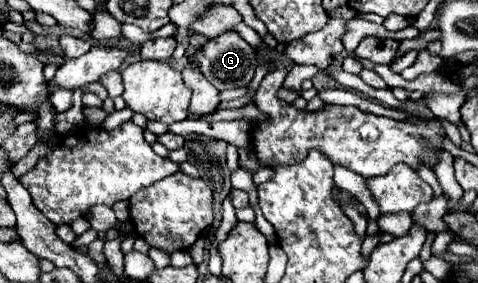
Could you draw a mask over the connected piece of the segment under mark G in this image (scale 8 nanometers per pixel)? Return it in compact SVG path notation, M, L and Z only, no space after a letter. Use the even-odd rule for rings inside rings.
M225 32L209 40L195 56L195 62L217 90L247 86L259 64L257 52L237 32Z

